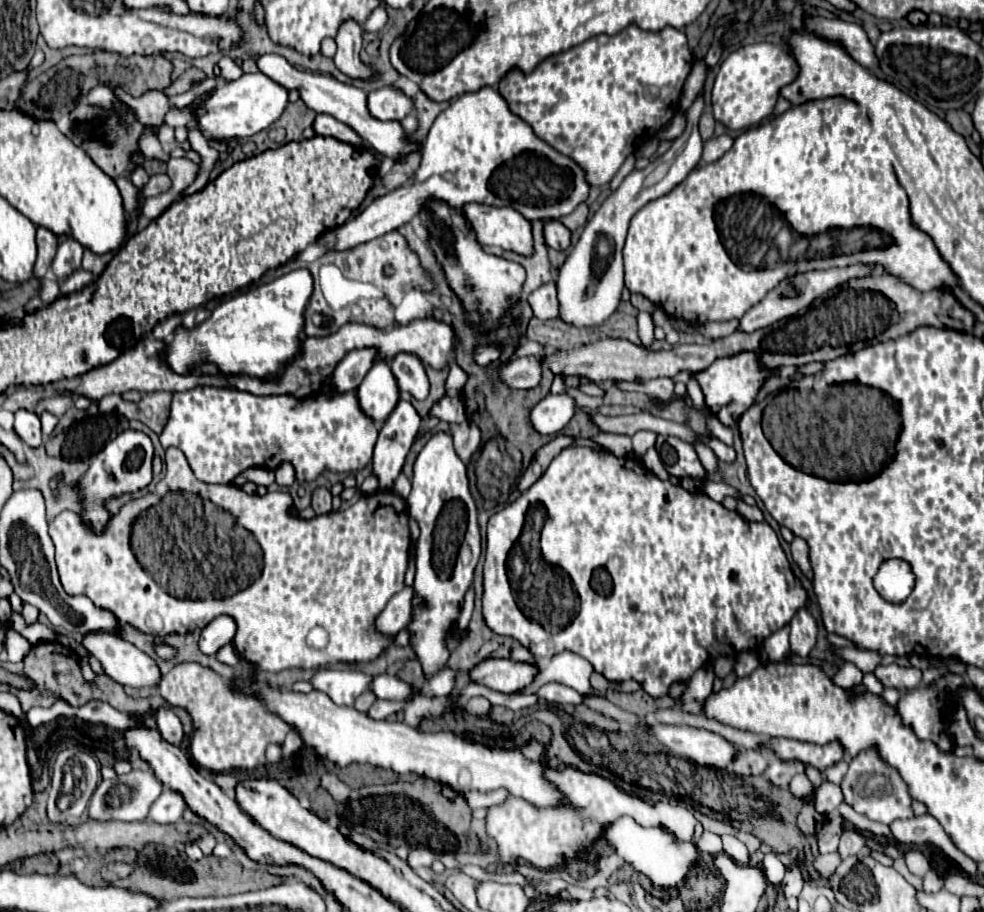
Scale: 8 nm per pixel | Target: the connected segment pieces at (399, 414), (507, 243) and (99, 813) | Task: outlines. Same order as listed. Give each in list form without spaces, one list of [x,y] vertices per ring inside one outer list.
[[[399,400],[395,410],[381,426],[373,452],[373,476],[379,480],[379,490],[393,488],[419,426],[421,418],[411,402]]]
[[[471,202],[463,206],[463,216],[467,218],[471,230],[475,230],[477,242],[483,248],[497,246],[523,256],[533,252],[531,224],[517,210]]]
[[[131,770],[129,774],[117,776],[113,780],[103,780],[97,790],[93,792],[93,798],[89,802],[89,820],[99,820],[99,822],[107,822],[107,820],[121,820],[121,822],[141,822],[147,818],[151,804],[155,802],[155,798],[161,794],[163,786],[161,782],[155,778],[155,774],[151,770],[143,772],[143,770]]]

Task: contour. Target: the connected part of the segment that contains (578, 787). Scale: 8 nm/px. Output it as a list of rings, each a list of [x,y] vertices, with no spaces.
[[[569,766],[563,770],[545,768],[545,774],[565,794],[565,802],[561,808],[539,810],[513,796],[509,796],[505,804],[489,808],[487,834],[497,842],[499,856],[503,862],[523,858],[531,862],[535,868],[549,870],[563,860],[575,858],[581,850],[589,850],[593,840],[601,836],[603,828],[623,814],[630,814],[631,818],[641,826],[663,824],[683,840],[693,838],[693,830],[697,824],[693,811],[674,798],[660,801],[657,806],[651,806],[643,802],[640,797],[619,790],[607,778],[601,778],[597,774],[585,774]]]

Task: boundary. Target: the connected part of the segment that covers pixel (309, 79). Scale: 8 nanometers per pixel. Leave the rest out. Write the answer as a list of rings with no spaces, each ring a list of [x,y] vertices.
[[[263,54],[263,56],[259,56],[257,58],[257,66],[259,66],[259,70],[265,76],[269,76],[275,82],[279,82],[283,88],[297,90],[301,94],[301,100],[311,110],[329,114],[329,116],[341,120],[343,124],[351,126],[365,140],[365,144],[369,144],[377,154],[395,160],[399,156],[405,156],[411,150],[417,150],[417,146],[407,140],[407,134],[403,132],[399,122],[379,122],[379,120],[371,118],[371,114],[367,110],[367,94],[361,88],[357,88],[353,84],[343,84],[343,82],[339,82],[335,78],[327,78],[323,74],[301,72],[301,70],[293,68],[283,56],[277,56],[277,54]]]

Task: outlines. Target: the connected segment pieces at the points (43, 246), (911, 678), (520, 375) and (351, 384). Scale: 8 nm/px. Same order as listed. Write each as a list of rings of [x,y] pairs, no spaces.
[[[37,228],[37,248],[39,248],[39,254],[33,268],[33,278],[43,278],[57,252],[57,236],[45,228]]]
[[[899,664],[877,666],[875,676],[885,688],[897,688],[899,692],[915,690],[921,684],[921,670],[919,668],[903,668]]]
[[[525,356],[503,366],[499,370],[499,380],[513,390],[535,388],[541,382],[541,370],[541,356]]]
[[[375,348],[351,350],[351,354],[347,354],[347,358],[343,358],[343,362],[337,364],[335,372],[331,374],[331,382],[327,382],[327,390],[331,390],[331,386],[335,386],[339,394],[347,390],[357,390],[357,386],[361,384],[361,380],[365,378],[375,360],[377,360]]]

